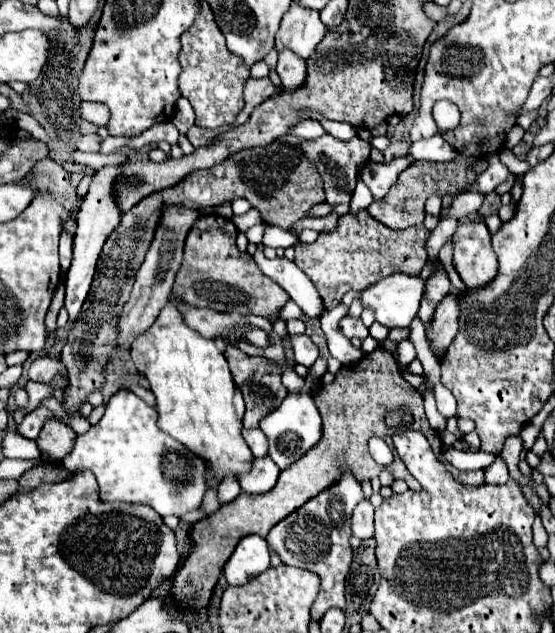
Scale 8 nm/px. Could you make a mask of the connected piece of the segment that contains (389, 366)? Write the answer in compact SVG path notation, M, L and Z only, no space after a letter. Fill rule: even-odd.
M378 347L362 361L358 361L356 365L344 365L336 373L330 385L324 385L318 389L318 393L314 393L316 407L322 415L322 439L310 451L306 451L294 465L280 471L278 483L272 491L262 493L262 495L240 493L234 501L226 503L220 511L212 513L208 519L190 525L188 539L192 541L192 553L178 567L174 581L172 581L172 589L170 589L172 601L180 609L190 609L190 611L206 609L212 599L212 591L218 583L218 577L222 575L222 569L226 561L230 559L230 555L234 553L238 541L252 533L266 537L272 525L280 523L292 511L302 507L310 497L330 487L340 477L344 465L350 465L358 481L376 477L378 465L368 453L368 439L388 437L390 431L386 427L386 411L394 411L406 405L406 409L414 417L410 427L416 431L422 431L422 435L428 437L432 451L446 465L446 469L454 475L454 479L464 485L484 485L484 471L458 471L442 457L440 433L430 427L426 413L424 413L422 397L410 397L410 385L404 381L394 357L390 355L392 353ZM202 523L214 523L214 525L202 525Z

